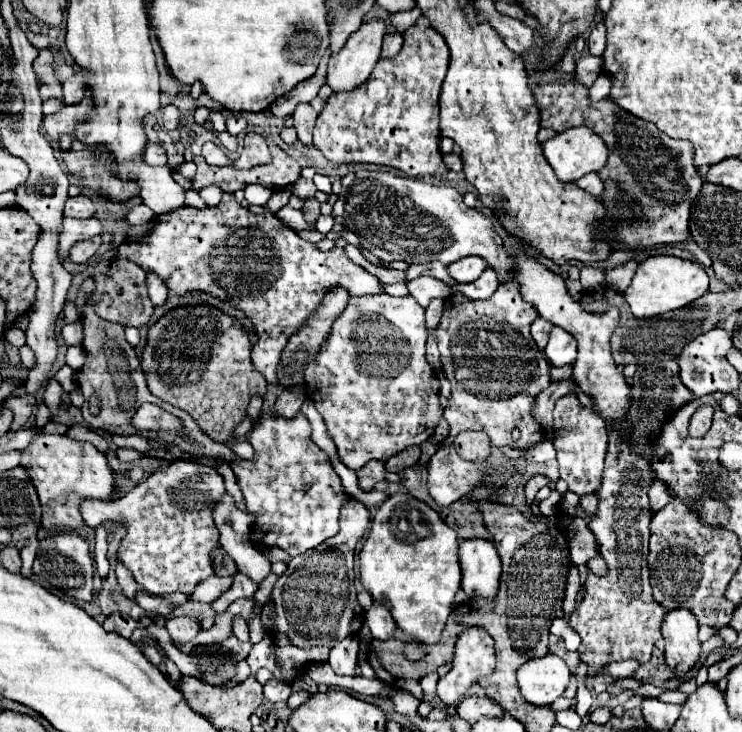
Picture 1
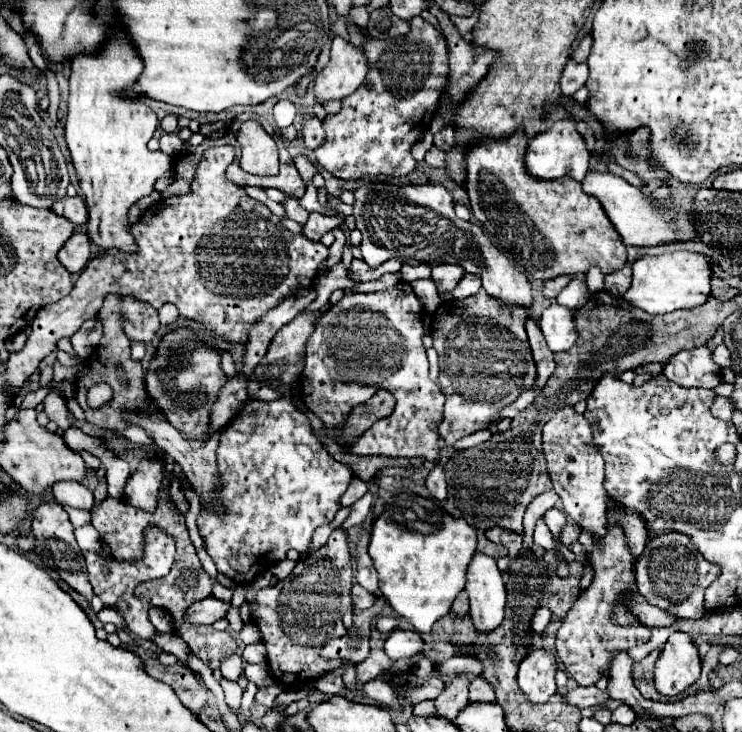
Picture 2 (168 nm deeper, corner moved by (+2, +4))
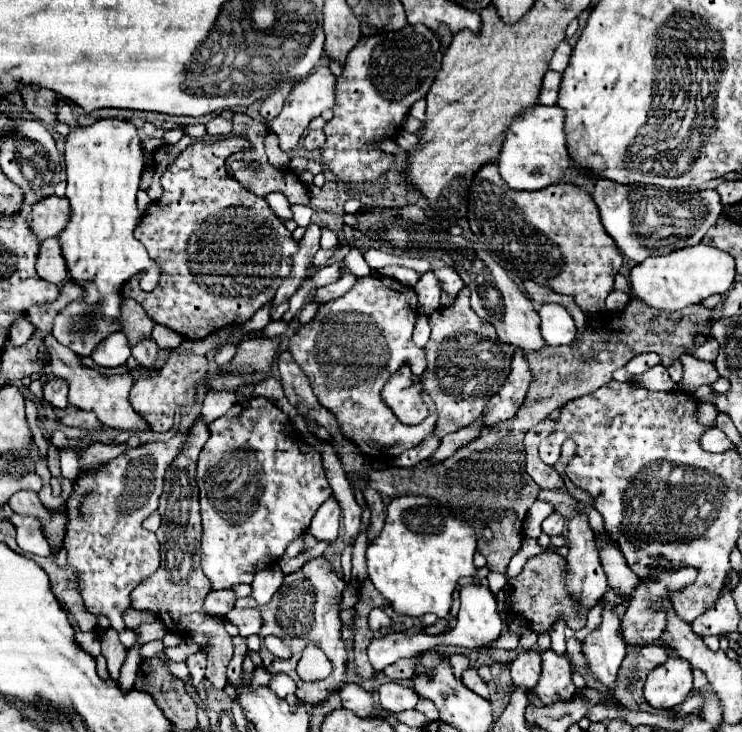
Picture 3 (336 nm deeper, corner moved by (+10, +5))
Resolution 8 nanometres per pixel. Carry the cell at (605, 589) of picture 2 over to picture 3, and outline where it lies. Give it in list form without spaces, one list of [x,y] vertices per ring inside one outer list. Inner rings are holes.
[[[545,650],[541,658],[543,672],[533,692],[543,704],[551,704],[555,700],[569,700],[577,692],[577,686],[573,684],[573,668],[569,664],[569,658],[553,650]]]

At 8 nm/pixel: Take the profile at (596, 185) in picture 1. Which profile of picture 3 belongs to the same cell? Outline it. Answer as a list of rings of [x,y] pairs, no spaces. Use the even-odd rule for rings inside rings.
[[[597,178],[591,192],[601,222],[607,230],[607,234],[615,240],[621,254],[635,262],[643,262],[649,256],[667,254],[675,248],[683,246],[695,246],[701,242],[701,238],[707,234],[707,230],[717,222],[721,214],[721,202],[715,190],[699,190],[699,192],[681,192],[681,190],[669,190],[659,186],[645,186],[645,184],[619,184],[607,178]],[[633,188],[633,192],[631,192]],[[631,194],[635,210],[631,210]],[[647,200],[647,202],[645,202]],[[637,202],[647,204],[647,210],[637,210]]]

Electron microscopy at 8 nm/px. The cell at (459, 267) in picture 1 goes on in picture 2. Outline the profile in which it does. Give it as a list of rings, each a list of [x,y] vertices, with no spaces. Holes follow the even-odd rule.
[[[433,265],[431,267],[431,279],[437,285],[439,293],[453,291],[463,275],[465,271],[459,265]]]

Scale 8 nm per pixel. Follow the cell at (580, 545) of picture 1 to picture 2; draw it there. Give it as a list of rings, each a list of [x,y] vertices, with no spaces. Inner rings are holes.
[[[567,523],[567,525],[561,529],[561,533],[559,533],[559,541],[561,541],[563,545],[571,545],[573,541],[577,541],[579,533],[581,533],[581,527],[579,527],[579,525]]]

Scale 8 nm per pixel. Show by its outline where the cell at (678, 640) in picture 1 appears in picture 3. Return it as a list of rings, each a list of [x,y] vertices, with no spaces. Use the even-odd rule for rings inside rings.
[[[667,658],[667,662],[653,668],[643,688],[645,700],[657,710],[679,708],[691,690],[691,666],[683,658]]]

